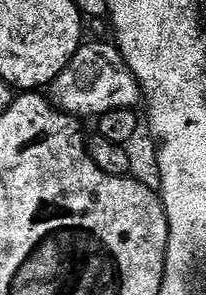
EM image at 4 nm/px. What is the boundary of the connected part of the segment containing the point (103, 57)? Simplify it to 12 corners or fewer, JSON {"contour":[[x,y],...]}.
{"contour":[[112,42],[81,46],[51,84],[74,117],[136,108],[141,87]]}

